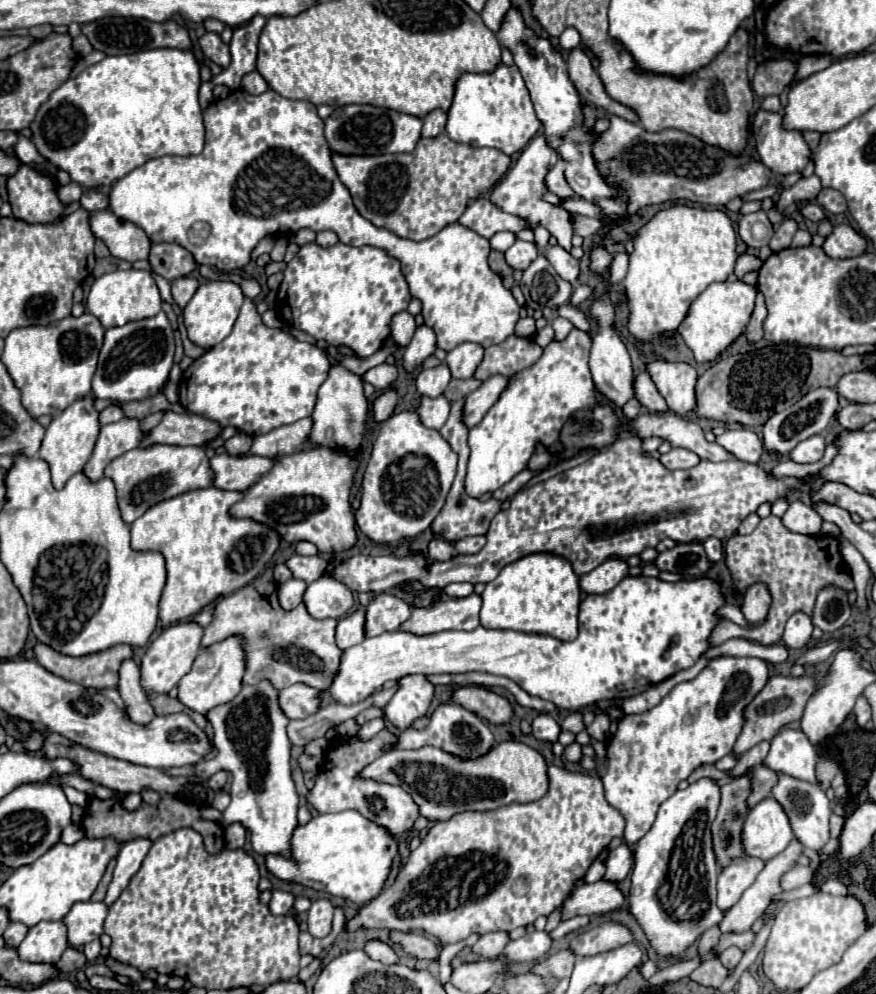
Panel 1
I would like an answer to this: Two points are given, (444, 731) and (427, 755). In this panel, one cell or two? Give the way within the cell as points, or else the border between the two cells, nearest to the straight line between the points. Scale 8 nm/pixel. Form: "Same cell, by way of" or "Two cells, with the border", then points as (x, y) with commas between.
Two cells, with the border (393, 747), (395, 749), (415, 749), (416, 746), (430, 745), (450, 752), (450, 754), (458, 755), (460, 758), (474, 758)

